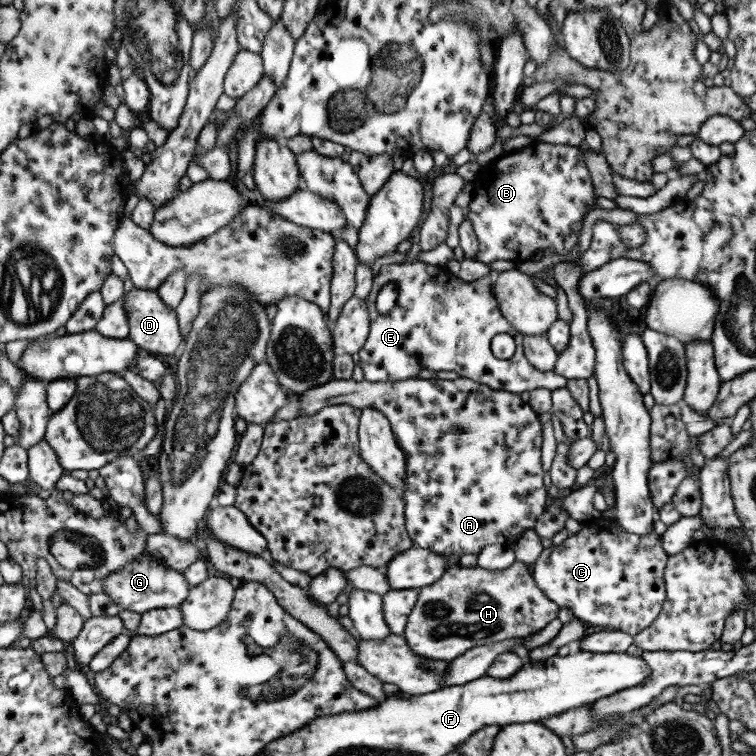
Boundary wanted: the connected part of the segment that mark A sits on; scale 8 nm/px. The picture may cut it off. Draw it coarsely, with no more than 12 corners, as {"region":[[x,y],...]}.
{"region":[[330,379],[405,458],[412,546],[474,557],[544,511],[538,414],[474,380]]}

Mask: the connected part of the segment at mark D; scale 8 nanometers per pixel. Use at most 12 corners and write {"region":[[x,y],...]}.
{"region":[[132,287],[122,307],[135,347],[173,355],[175,311],[155,290]]}

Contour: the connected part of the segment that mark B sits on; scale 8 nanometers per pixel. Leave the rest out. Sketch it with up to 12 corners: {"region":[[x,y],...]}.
{"region":[[577,147],[478,168],[474,260],[567,256],[593,194]]}

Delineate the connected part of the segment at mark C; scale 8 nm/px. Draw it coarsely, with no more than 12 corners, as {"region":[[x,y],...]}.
{"region":[[586,524],[533,562],[590,629],[633,636],[665,601],[654,531]]}

